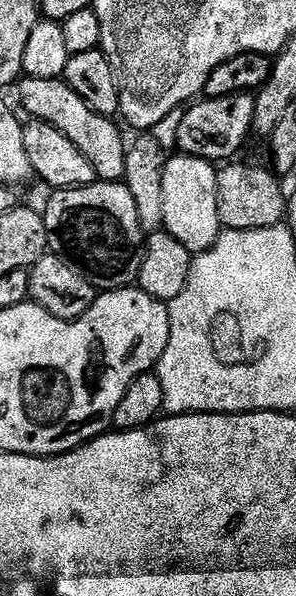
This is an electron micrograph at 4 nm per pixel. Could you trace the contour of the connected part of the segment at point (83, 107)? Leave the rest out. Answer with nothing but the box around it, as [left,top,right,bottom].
[16,76,127,182]

